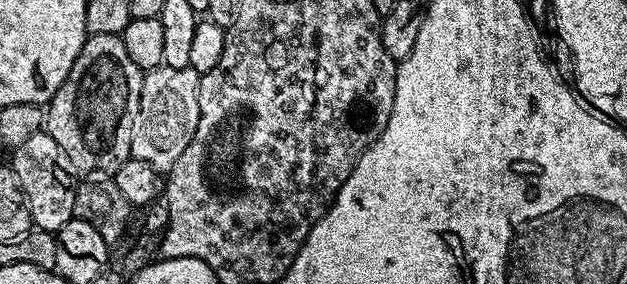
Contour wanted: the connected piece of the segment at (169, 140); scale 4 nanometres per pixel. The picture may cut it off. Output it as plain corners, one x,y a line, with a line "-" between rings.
164,65
154,71
144,72
141,80
139,113
131,129
130,156
139,161
147,161
155,170
168,173
183,157
183,149
191,145
195,129
199,125
199,97
197,84
199,76
195,69
171,69

